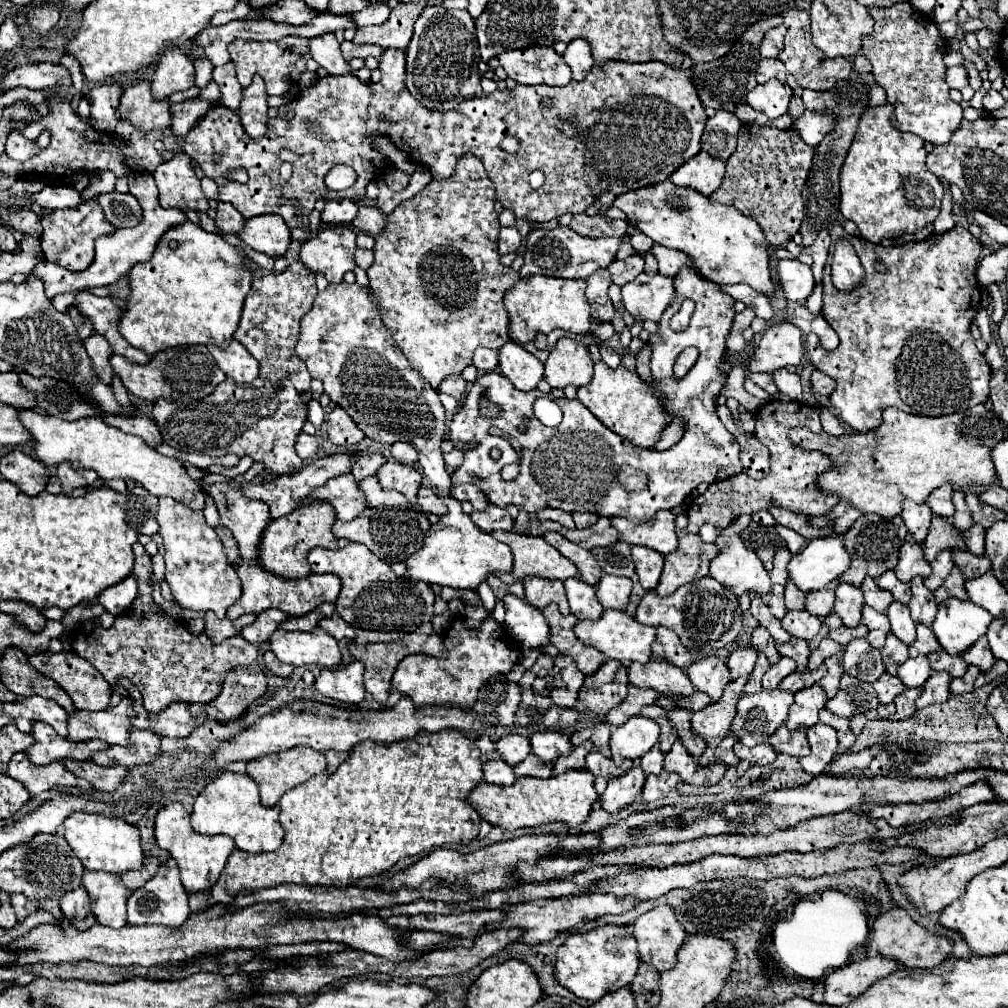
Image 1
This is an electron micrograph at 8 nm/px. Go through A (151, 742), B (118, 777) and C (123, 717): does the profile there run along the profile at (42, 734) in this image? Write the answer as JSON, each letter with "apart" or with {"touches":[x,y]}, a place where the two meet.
{"A":{"touches":[99,751]},"B":{"touches":[77,760]},"C":{"touches":[88,740]}}

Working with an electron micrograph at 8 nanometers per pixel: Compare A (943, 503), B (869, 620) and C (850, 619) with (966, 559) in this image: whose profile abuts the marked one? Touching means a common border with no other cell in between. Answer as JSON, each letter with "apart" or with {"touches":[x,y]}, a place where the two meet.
{"A":"apart","B":"apart","C":"apart"}

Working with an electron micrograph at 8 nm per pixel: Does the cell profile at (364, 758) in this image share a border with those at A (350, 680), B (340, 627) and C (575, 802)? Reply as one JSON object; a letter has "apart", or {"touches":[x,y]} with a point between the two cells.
{"A":"apart","B":"apart","C":{"touches":[470,804]}}

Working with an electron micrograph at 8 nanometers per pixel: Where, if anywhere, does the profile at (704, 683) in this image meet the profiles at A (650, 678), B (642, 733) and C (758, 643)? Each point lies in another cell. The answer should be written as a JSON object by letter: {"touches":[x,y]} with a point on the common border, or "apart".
{"A":{"touches":[690,681]},"B":"apart","C":"apart"}

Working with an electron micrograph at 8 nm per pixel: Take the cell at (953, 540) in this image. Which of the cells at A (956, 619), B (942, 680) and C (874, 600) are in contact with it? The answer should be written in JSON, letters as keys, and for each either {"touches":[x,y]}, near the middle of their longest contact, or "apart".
{"A":"apart","B":"apart","C":"apart"}

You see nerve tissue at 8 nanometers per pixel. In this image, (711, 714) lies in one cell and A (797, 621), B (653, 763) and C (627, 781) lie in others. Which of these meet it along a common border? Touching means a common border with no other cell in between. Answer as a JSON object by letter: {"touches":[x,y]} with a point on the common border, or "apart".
{"A":"apart","B":"apart","C":"apart"}

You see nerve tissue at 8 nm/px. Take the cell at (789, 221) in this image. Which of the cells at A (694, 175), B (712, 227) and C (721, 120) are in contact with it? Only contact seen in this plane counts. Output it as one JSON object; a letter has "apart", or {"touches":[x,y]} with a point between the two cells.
{"A":{"touches":[721,181]},"B":{"touches":[745,214]},"C":{"touches":[736,143]}}

